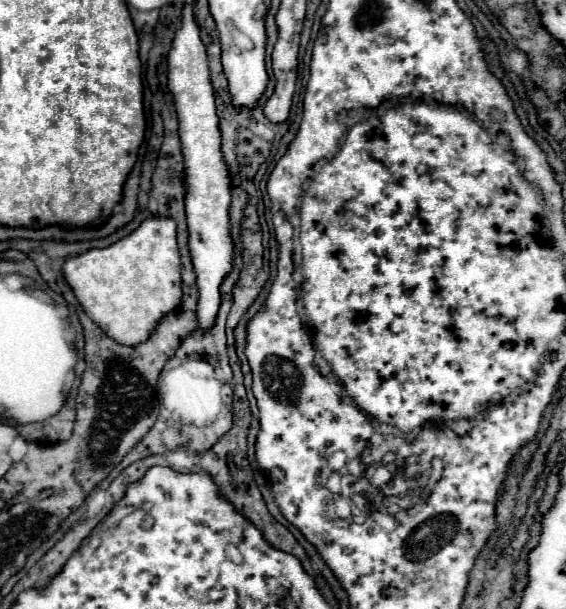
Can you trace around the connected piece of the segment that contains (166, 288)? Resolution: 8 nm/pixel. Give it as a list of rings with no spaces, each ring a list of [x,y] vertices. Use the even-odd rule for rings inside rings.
[[[146,219],[130,237],[106,249],[90,249],[84,255],[66,259],[64,277],[80,301],[84,313],[116,343],[136,347],[152,337],[156,325],[182,303],[182,277],[180,277],[180,253],[176,243],[176,223],[172,219]]]

